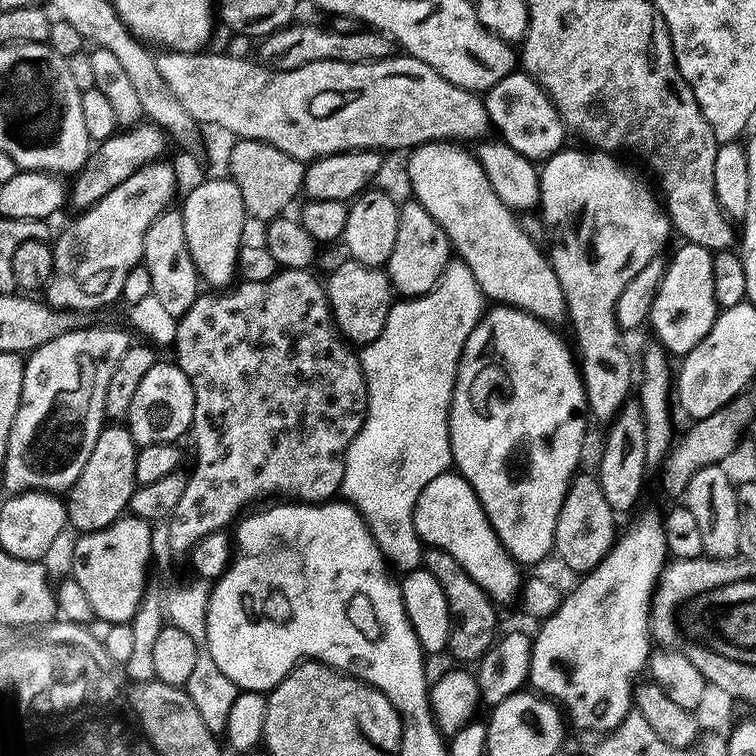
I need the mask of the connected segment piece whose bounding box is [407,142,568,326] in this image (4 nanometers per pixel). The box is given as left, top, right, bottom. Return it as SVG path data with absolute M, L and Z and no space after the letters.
M433 142L419 144L411 149L408 156L408 184L412 187L411 195L442 226L453 246L455 255L470 266L474 278L478 278L478 286L489 301L509 308L521 308L523 312L537 316L546 324L563 325L568 307L562 294L562 286L558 282L558 274L554 274L552 261L535 243L533 236L527 233L518 219L517 213L503 204L494 192L486 171L479 164L471 151L464 149L456 142Z

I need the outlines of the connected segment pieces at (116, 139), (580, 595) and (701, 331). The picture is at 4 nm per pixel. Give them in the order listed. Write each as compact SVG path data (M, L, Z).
M151 122L133 124L117 131L115 135L106 137L105 140L99 141L89 151L86 162L80 167L80 171L75 173L73 180L76 181L71 181L70 204L73 204L76 210L94 206L94 202L106 198L106 194L110 194L110 190L114 190L114 186L122 186L122 182L126 182L126 178L130 178L130 174L134 174L142 166L159 161L163 157L160 155L167 150L168 146L170 147L168 136L159 125Z
M644 512L626 532L621 531L618 539L613 543L612 549L605 554L602 562L598 562L598 566L594 566L594 570L583 573L579 577L580 580L576 584L576 589L572 593L565 595L560 601L558 610L554 610L554 614L550 614L550 618L546 618L539 625L540 628L534 632L532 639L532 657L530 658L530 670L527 683L531 685L537 693L555 701L561 709L566 713L566 720L569 725L572 724L576 728L581 728L584 732L600 732L596 734L607 734L612 732L626 718L626 714L633 711L634 708L634 681L639 672L645 671L650 649L653 647L654 641L650 631L650 613L652 610L652 596L656 593L656 584L659 582L659 576L662 574L665 565L670 560L668 547L666 546L666 534L664 533L664 521L661 513Z
M687 242L667 261L664 277L658 286L658 294L652 303L650 328L656 331L655 339L665 352L683 358L706 334L716 321L716 299L714 298L714 253L708 248Z

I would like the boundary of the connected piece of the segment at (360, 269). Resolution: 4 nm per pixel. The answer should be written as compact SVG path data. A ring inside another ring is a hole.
M344 258L344 261L329 274L328 280L326 276L326 291L328 305L332 308L332 319L353 345L369 344L374 342L374 338L378 338L378 334L382 334L386 318L394 303L392 283L383 267L371 268L359 264L354 259Z

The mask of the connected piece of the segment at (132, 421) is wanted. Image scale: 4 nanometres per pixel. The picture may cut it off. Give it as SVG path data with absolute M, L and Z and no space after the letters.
M158 362L138 382L138 390L130 402L126 426L140 448L155 444L174 444L189 435L194 418L194 386L175 362Z

